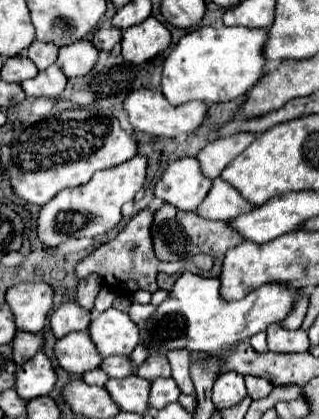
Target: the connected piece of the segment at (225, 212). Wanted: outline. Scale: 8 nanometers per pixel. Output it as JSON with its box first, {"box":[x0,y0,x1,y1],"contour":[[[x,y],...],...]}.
{"box":[195,178,255,222],"contour":[[[215,178],[213,186],[211,186],[211,192],[207,194],[207,198],[199,204],[199,208],[195,212],[201,218],[207,218],[207,220],[227,222],[229,218],[245,214],[253,208],[255,206],[251,206],[245,198],[241,198],[239,192],[233,186],[229,186],[221,178]]]}

